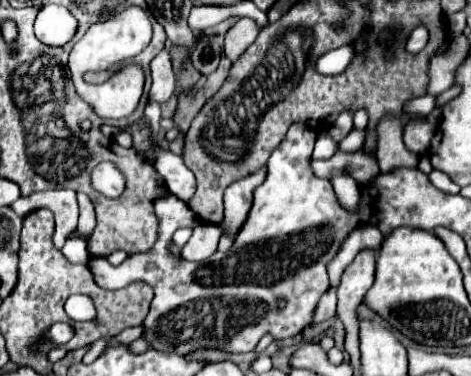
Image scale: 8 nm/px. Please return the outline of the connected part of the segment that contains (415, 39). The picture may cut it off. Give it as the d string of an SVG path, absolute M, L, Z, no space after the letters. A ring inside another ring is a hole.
M416 29L416 31L410 35L410 39L408 39L408 51L410 51L410 53L418 53L426 43L428 43L426 29Z

